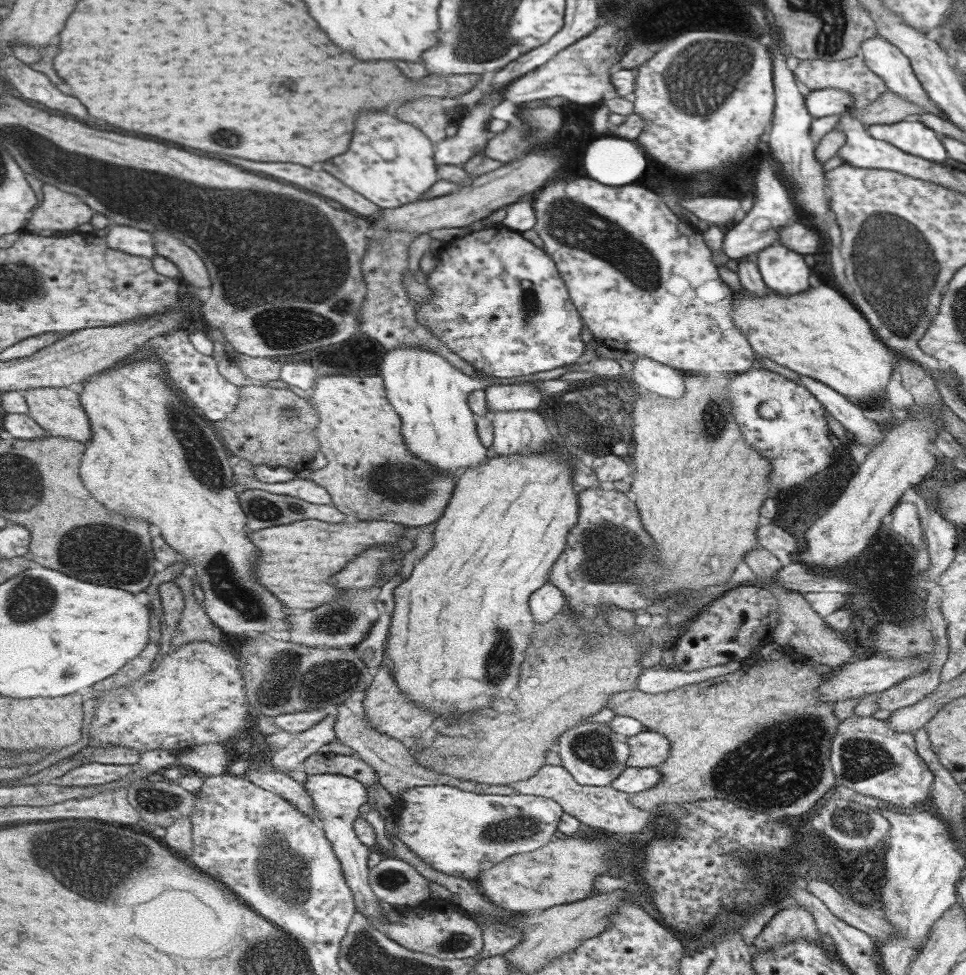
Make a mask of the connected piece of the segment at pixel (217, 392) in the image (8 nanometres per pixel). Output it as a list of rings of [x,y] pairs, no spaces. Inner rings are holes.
[[[184,329],[169,332],[151,340],[143,348],[153,350],[151,356],[159,357],[166,364],[168,380],[181,396],[195,407],[208,421],[216,424],[223,422],[236,411],[240,404],[241,387],[225,380],[217,370],[217,359],[212,355],[201,354],[189,340],[189,334]]]

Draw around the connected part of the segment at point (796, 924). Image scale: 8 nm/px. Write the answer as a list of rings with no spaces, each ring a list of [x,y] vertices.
[[[801,906],[787,907],[777,911],[755,936],[751,942],[752,951],[760,952],[762,948],[774,950],[776,946],[796,938],[817,939],[817,932],[811,915]]]

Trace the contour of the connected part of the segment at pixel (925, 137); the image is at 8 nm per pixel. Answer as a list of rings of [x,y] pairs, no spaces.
[[[906,119],[893,124],[867,126],[868,133],[877,140],[885,141],[905,154],[943,162],[946,152],[936,132],[915,119]]]

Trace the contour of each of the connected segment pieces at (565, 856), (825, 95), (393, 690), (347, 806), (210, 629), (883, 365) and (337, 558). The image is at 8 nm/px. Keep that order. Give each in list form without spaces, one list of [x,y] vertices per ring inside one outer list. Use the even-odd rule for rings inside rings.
[[[553,837],[537,852],[521,854],[521,856],[509,856],[503,864],[497,864],[489,868],[485,874],[481,874],[479,888],[483,898],[493,903],[495,906],[510,911],[511,913],[529,912],[537,914],[537,910],[547,910],[548,908],[567,903],[576,903],[578,900],[588,898],[592,894],[592,882],[594,878],[603,875],[609,864],[609,850],[601,840],[585,840],[585,838],[561,838]]]
[[[839,88],[809,91],[804,97],[804,104],[813,119],[841,114],[853,108],[852,96]]]
[[[383,651],[382,669],[379,669],[375,676],[369,678],[367,686],[365,686],[365,698],[362,701],[362,709],[364,710],[367,724],[372,730],[389,736],[391,739],[399,742],[405,742],[412,739],[413,736],[422,734],[423,731],[431,724],[433,716],[417,706],[413,706],[410,698],[405,697],[404,692],[397,686],[396,680],[392,677],[390,668],[391,661],[386,657]]]
[[[328,773],[307,775],[304,785],[314,798],[317,819],[322,821],[320,824],[326,832],[326,837],[331,840],[336,855],[340,858],[345,880],[355,895],[357,912],[360,912],[363,916],[370,916],[370,918],[383,917],[385,919],[381,915],[381,909],[377,903],[378,898],[373,894],[368,883],[367,855],[370,853],[369,849],[355,836],[352,827],[352,822],[358,817],[357,808],[370,801],[365,786],[354,778],[342,774]]]
[[[179,573],[175,579],[184,591],[186,607],[182,619],[174,628],[175,632],[171,638],[173,646],[179,647],[195,641],[212,641],[213,644],[221,644],[225,633],[208,615],[203,602],[197,600],[196,594],[193,594],[193,588],[195,588],[194,577]]]
[[[823,283],[795,296],[777,296],[775,292],[753,298],[742,289],[737,294],[733,321],[745,332],[753,352],[785,366],[800,376],[818,380],[844,396],[849,402],[866,408],[885,398],[885,386],[893,372],[889,350],[875,340],[868,319],[851,304],[837,296],[831,285]]]
[[[303,520],[277,526],[277,528],[264,528],[261,532],[253,532],[253,544],[256,544],[257,548],[261,548],[261,558],[257,560],[256,568],[259,582],[275,593],[275,596],[290,610],[300,608],[306,611],[332,603],[341,592],[339,592],[339,588],[331,586],[329,580],[333,574],[337,574],[345,568],[345,562],[349,562],[357,552],[361,552],[369,546],[397,544],[403,538],[403,533],[390,534],[389,530],[407,529],[404,525],[383,520],[359,520],[355,521],[355,524],[347,524],[347,522],[351,521],[346,520],[345,524],[337,524],[337,522],[323,520]]]

